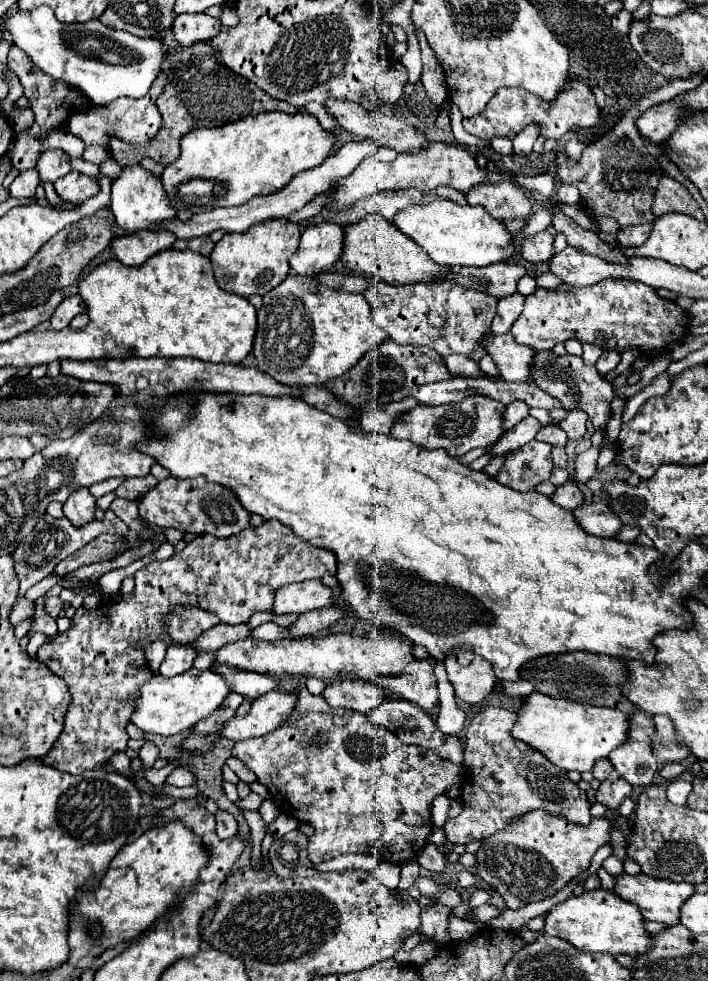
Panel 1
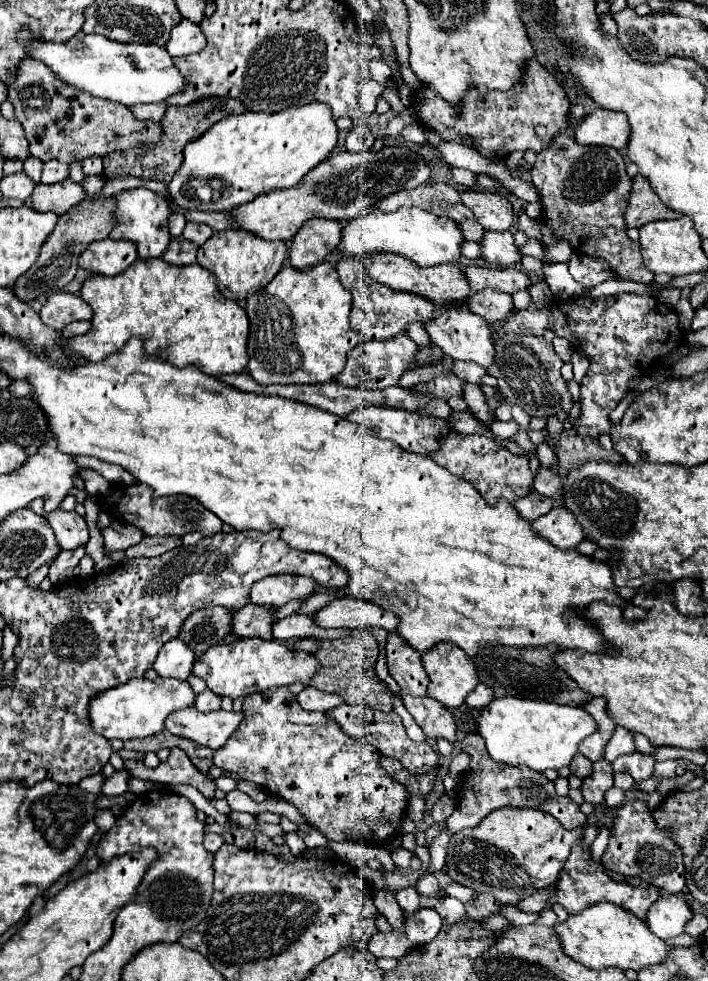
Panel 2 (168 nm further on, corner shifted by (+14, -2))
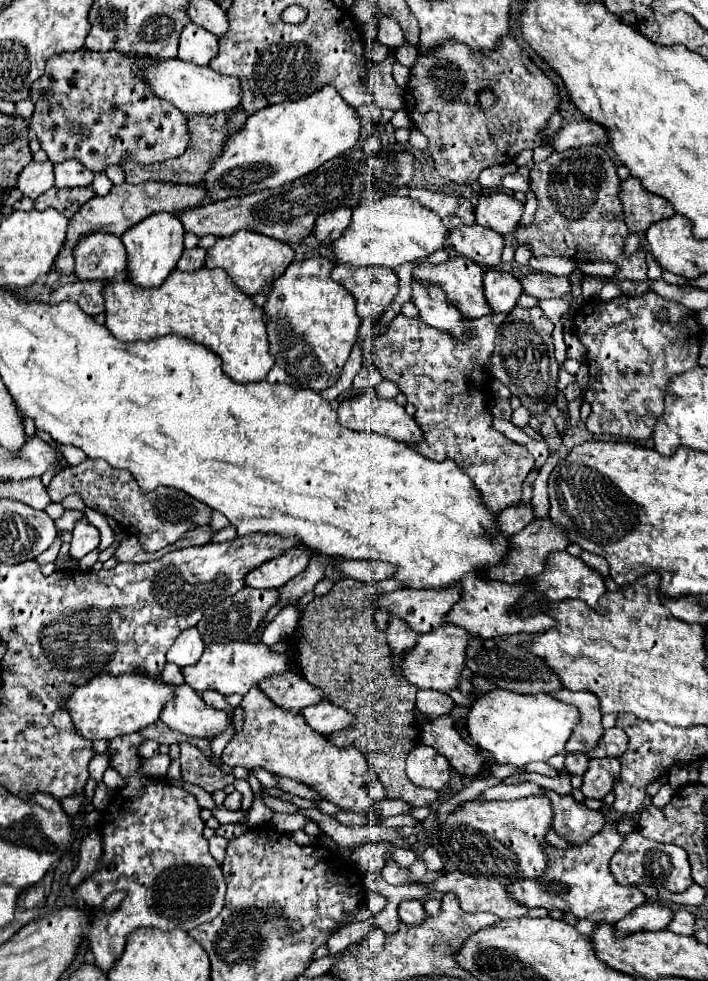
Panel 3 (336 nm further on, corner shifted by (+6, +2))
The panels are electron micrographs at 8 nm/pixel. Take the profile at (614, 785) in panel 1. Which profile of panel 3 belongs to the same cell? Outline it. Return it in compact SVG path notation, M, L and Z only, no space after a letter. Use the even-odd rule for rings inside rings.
M593 758L589 762L589 770L583 774L583 786L581 792L587 798L603 800L609 790L613 788L613 782L619 778L619 758Z

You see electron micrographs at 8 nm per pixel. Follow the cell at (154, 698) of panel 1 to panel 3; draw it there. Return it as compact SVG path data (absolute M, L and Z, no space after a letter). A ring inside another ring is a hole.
M123 674L123 676L95 676L87 684L75 688L71 698L67 700L67 710L73 718L75 728L89 740L113 740L123 734L133 734L149 724L157 722L161 716L161 708L173 700L173 686L149 680L137 674Z

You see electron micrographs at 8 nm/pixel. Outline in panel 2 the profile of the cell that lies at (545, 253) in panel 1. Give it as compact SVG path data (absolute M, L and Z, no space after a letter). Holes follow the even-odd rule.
M485 232L479 242L481 258L497 268L515 266L521 260L519 248L513 244L511 232Z

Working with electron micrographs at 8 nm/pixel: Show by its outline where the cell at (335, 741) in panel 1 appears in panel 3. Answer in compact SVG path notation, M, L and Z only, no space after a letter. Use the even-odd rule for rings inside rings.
M259 686L243 696L241 706L245 710L243 730L225 746L221 756L223 764L231 768L243 766L247 770L263 768L275 776L297 780L311 786L321 798L333 802L345 812L367 814L375 802L387 798L385 788L377 772L369 768L365 754L353 746L337 748L335 744L329 744L327 736L313 732L313 728L305 724L301 710L285 712L285 708L277 708Z

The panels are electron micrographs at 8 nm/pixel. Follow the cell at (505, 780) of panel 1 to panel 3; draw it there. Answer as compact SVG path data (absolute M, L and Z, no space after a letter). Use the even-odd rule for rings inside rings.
M543 790L543 794L553 802L555 832L559 838L573 844L583 844L603 828L603 814L589 810L583 802L575 802L571 794L561 796L553 790Z

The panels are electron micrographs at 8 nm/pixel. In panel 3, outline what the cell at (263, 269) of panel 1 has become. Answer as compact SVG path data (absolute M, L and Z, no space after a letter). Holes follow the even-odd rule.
M235 232L233 236L217 238L215 246L207 252L207 268L223 268L237 288L241 288L243 294L267 294L271 290L271 284L285 272L285 268L293 260L293 248L285 242L277 242L269 236L261 236L257 232Z

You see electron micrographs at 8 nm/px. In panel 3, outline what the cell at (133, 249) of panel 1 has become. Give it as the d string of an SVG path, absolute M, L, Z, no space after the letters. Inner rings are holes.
M107 232L85 236L75 248L75 274L79 280L109 280L125 272L125 246Z

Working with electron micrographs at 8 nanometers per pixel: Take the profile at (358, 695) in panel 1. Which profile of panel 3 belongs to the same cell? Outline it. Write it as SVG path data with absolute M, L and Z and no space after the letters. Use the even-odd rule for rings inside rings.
M291 670L269 676L259 682L259 686L277 706L287 710L303 710L317 702L325 702L325 696L321 696L321 688L313 688L307 680L293 674Z

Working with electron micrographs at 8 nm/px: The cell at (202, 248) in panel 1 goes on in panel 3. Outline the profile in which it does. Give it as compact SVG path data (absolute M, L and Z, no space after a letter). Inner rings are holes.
M199 246L191 248L191 250L183 250L183 256L177 262L177 268L185 270L185 272L197 270L197 268L201 268L205 264L205 254L207 254L207 250L199 248Z

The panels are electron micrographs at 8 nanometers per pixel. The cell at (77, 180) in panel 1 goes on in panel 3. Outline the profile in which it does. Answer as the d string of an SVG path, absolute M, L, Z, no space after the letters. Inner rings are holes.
M49 188L45 194L41 194L35 200L35 208L37 210L45 210L45 208L55 208L59 210L65 218L73 216L87 200L91 200L95 196L93 188Z

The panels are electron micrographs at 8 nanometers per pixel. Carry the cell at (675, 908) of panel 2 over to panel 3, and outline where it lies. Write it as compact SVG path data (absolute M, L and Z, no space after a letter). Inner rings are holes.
M647 902L641 904L639 908L635 908L633 912L629 912L629 916L625 916L623 920L619 920L615 924L617 934L625 936L625 934L633 934L639 930L665 930L669 926L669 920L673 918L673 910L665 904L659 902Z

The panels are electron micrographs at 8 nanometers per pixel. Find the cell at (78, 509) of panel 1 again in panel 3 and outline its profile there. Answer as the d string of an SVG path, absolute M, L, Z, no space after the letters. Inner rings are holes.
M81 518L73 528L73 540L71 540L71 558L81 560L85 554L95 550L99 546L99 530L91 526L85 518Z

